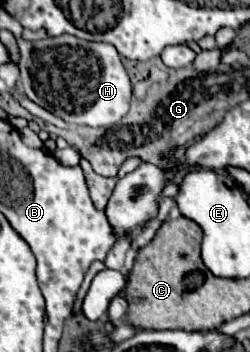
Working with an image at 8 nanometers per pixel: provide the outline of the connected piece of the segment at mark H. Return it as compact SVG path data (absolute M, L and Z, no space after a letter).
M73 35L47 37L37 43L21 37L19 69L25 95L67 123L99 127L99 121L119 121L129 107L131 83L117 49L109 43L83 41Z

